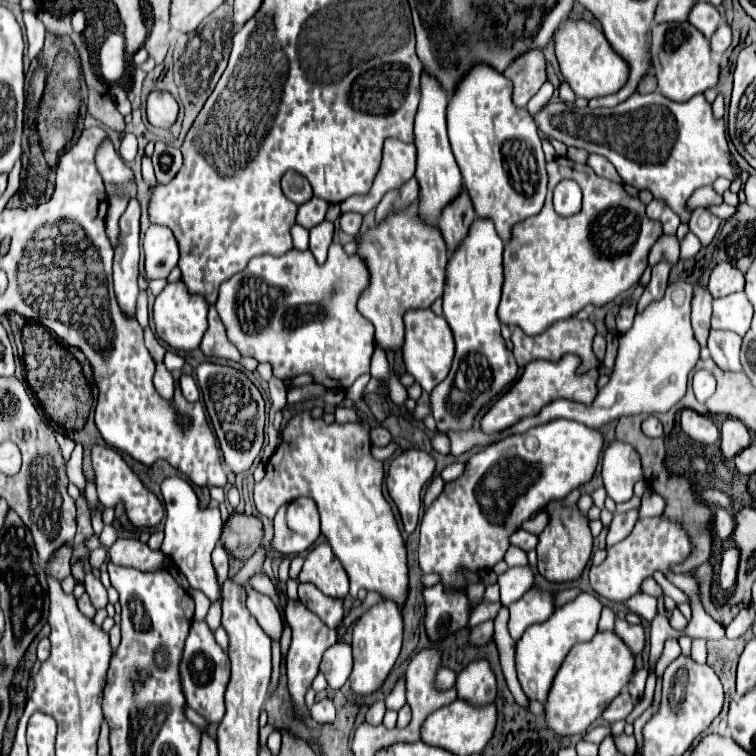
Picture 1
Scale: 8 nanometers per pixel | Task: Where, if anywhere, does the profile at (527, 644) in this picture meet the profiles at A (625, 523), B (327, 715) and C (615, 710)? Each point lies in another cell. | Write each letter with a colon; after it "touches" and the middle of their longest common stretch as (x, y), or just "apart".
A: apart
B: apart
C: apart

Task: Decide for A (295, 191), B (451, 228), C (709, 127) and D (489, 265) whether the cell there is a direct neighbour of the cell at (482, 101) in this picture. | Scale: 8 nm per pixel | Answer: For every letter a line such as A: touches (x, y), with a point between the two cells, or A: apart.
A: apart
B: touches (472, 204)
C: touches (536, 126)
D: touches (494, 227)

